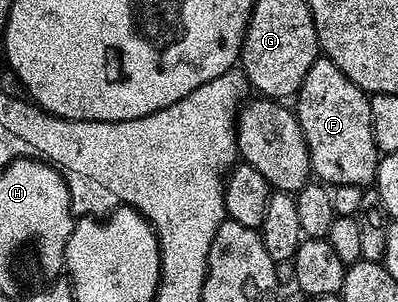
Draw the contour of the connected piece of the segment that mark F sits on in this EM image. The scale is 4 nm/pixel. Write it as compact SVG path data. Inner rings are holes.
M320 57L302 79L297 103L298 124L308 145L311 172L334 187L356 185L365 188L373 184L380 152L372 133L370 95L348 81L332 60Z

